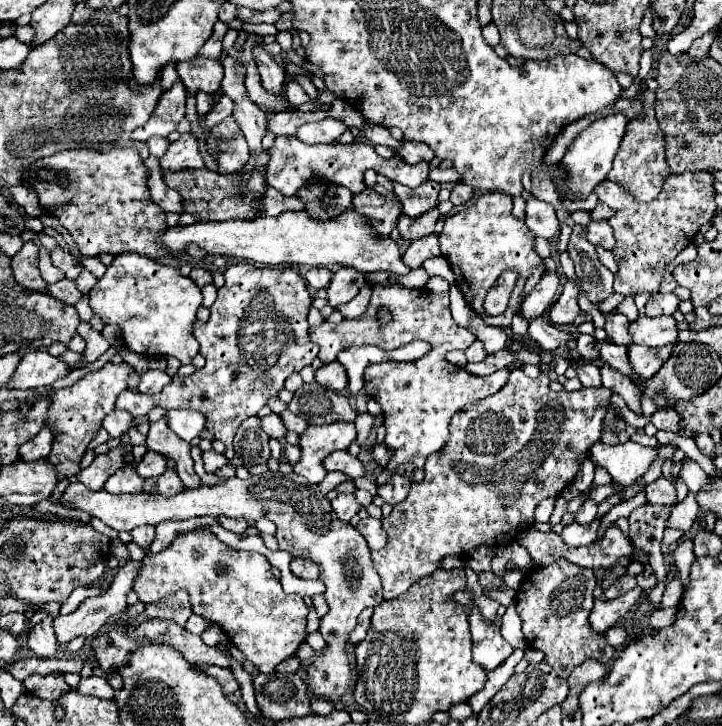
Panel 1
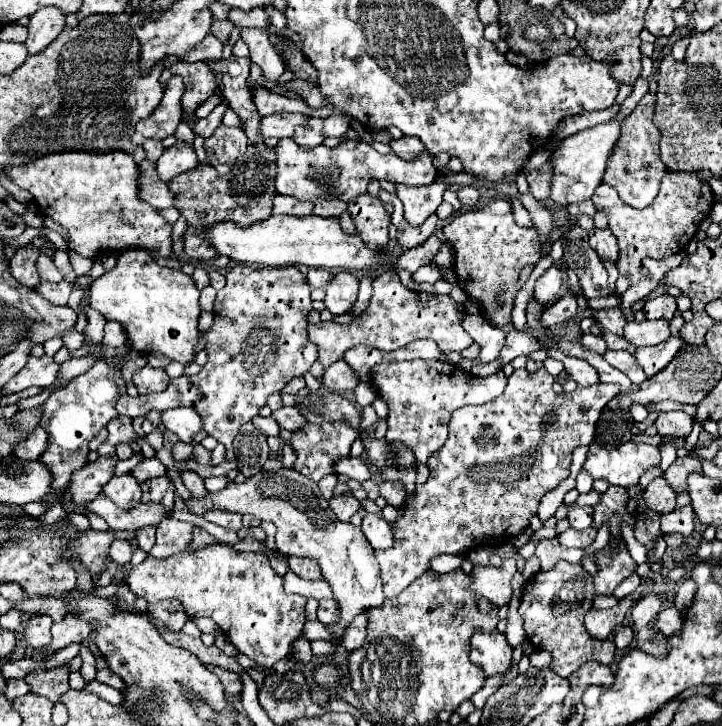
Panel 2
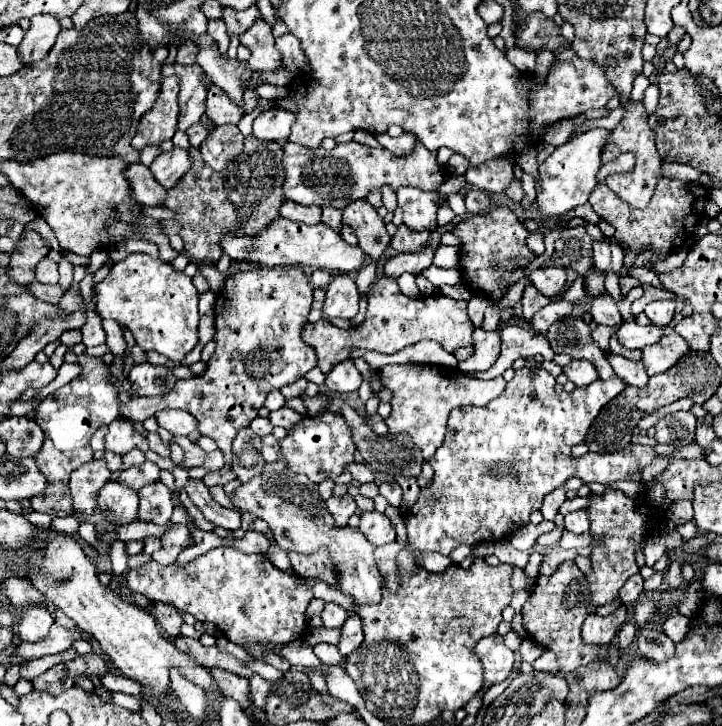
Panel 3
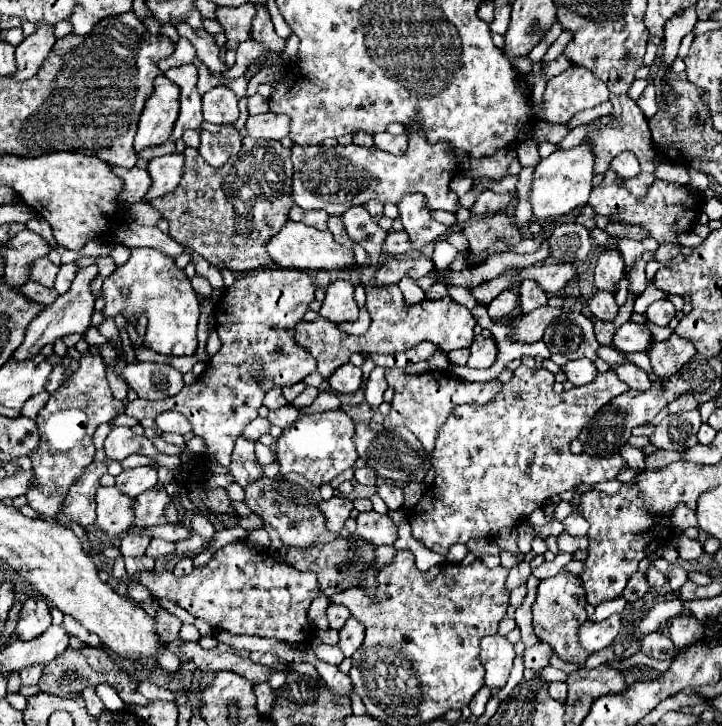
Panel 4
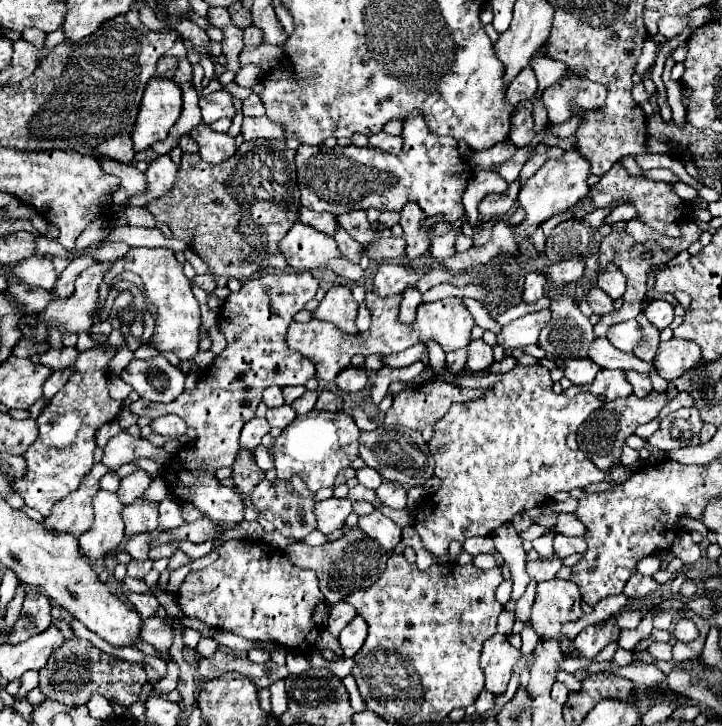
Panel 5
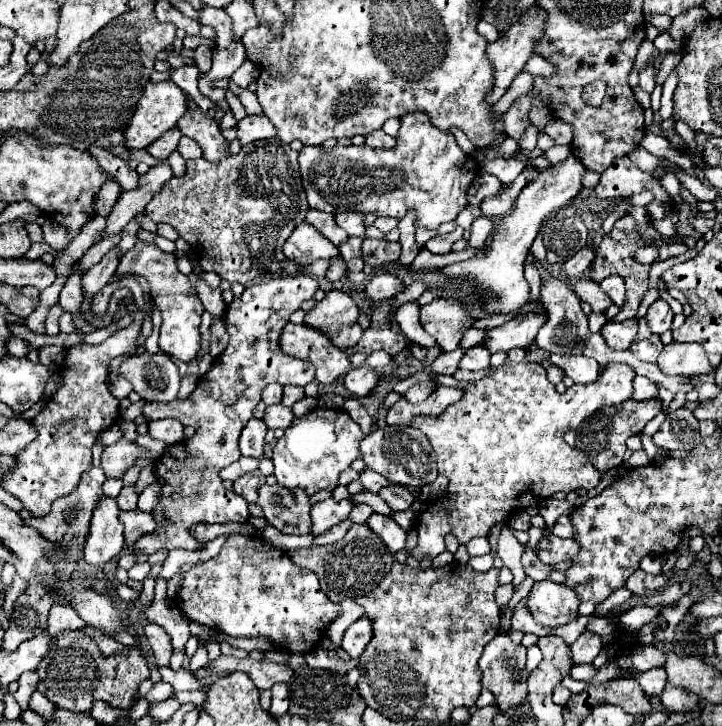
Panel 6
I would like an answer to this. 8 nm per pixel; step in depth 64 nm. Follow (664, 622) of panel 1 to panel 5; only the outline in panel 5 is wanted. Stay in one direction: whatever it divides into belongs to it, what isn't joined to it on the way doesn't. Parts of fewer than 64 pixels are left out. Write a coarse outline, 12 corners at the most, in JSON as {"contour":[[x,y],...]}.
{"contour":[[680,618],[674,626],[678,642],[692,642],[698,638],[696,624]]}

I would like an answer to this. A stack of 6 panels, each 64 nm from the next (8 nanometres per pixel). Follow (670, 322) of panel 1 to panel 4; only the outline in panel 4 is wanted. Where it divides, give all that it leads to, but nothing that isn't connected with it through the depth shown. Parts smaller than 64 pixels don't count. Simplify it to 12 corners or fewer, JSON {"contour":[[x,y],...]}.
{"contour":[[644,324],[616,328],[612,344],[622,352],[642,352],[652,344]]}

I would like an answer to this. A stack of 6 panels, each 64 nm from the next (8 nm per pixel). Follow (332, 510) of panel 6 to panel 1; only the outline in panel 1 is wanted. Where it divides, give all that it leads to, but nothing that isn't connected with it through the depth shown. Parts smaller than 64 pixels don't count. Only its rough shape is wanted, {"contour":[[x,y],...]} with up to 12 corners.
{"contour":[[338,494],[332,500],[336,516],[344,522],[362,508],[354,494]]}

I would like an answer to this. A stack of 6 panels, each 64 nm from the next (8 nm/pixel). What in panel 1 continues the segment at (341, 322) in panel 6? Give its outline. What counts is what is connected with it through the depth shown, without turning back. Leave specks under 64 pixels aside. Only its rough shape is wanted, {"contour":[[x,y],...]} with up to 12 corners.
{"contour":[[340,268],[328,286],[328,306],[350,302],[366,278]]}

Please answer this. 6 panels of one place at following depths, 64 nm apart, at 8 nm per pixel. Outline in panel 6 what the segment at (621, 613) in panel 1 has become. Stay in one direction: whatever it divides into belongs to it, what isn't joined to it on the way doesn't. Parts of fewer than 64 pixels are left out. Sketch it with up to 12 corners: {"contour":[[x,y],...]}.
{"contour":[[584,632],[572,644],[574,664],[592,664],[600,636]]}

